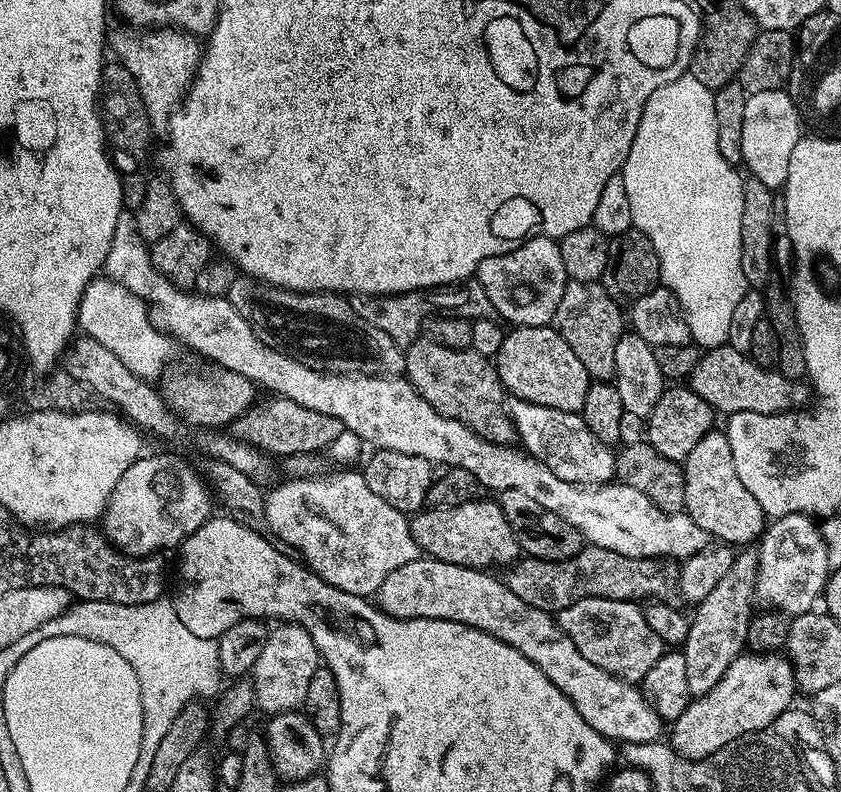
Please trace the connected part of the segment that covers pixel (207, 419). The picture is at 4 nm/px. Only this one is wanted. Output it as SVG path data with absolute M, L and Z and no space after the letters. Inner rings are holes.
M208 366L205 372L176 372L172 377L169 375L163 381L162 395L171 412L179 417L185 425L193 424L196 430L220 430L225 426L231 426L249 407L258 399L258 388L242 374L224 368Z

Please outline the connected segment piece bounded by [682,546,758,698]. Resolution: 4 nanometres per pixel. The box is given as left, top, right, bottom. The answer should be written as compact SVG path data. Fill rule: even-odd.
M748 546L735 553L730 570L706 598L696 605L696 613L691 613L688 633L682 645L686 658L686 683L690 686L690 697L706 695L726 674L730 662L745 651L748 642L748 627L754 615L754 589L758 570L758 551Z

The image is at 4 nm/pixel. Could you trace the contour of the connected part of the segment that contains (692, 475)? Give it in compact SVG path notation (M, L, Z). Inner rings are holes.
M713 430L705 434L702 442L698 442L698 446L694 446L694 450L690 450L690 454L683 460L682 465L685 476L683 511L694 523L702 526L702 530L706 530L709 537L716 539L717 536L720 539L717 541L728 546L748 546L759 541L766 527L766 517L762 506L758 506L758 498L754 498L754 494L750 494L750 490L746 490L746 486L742 486L742 482L738 478L738 470L734 470L734 458L730 455L730 442L723 431Z

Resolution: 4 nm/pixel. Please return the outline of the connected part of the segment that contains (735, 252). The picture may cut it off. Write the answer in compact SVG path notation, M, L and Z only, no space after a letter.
M685 74L654 90L642 110L642 118L638 122L638 134L634 134L634 146L630 146L630 154L626 158L622 175L626 182L626 194L630 197L630 214L635 231L646 234L658 254L660 263L660 279L663 287L669 288L674 294L676 303L684 317L686 326L692 335L691 343L697 344L702 350L717 348L728 342L730 338L730 322L734 315L734 309L738 302L750 291L746 278L742 274L742 262L740 261L740 231L742 230L742 206L744 205L744 180L736 173L737 169L726 158L722 158L722 152L718 150L718 126L714 118L713 89L702 86L698 78L691 74Z

